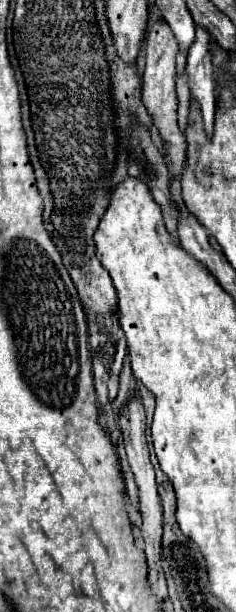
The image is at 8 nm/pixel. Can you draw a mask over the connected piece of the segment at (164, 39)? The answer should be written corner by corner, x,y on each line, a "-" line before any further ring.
158,21
150,25
148,37
146,37
146,45
144,45
144,53
146,53
146,69
144,69
144,77
142,77
142,101
152,117
152,125
154,131
160,135
162,141
166,141
166,157
170,159
170,183
182,175
184,171
184,159
186,159
186,137
180,133
178,127
178,119
176,119
176,111
178,111
178,99
176,99
176,53
178,53
178,43
176,37
172,33
172,29
168,27
166,21

